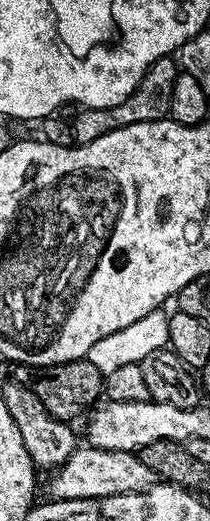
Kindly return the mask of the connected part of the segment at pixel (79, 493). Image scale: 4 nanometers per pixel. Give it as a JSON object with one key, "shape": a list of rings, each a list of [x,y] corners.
{"shape":[[[86,445],[79,448],[68,458],[62,466],[58,466],[53,478],[49,482],[49,490],[54,499],[62,498],[106,498],[107,496],[119,496],[120,494],[142,494],[143,491],[158,485],[159,479],[143,460],[139,460],[136,453],[131,450],[100,450],[97,446]]]}

